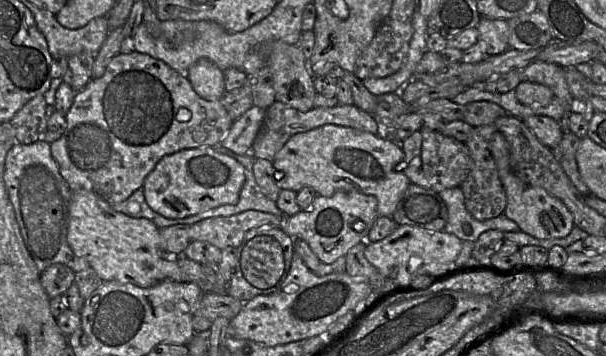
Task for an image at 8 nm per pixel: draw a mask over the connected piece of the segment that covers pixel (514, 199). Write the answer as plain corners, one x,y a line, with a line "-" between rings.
494,134
491,152
507,197
504,214
519,226
520,231
537,239
556,239
569,235
575,226
572,213
560,199
548,193
544,188
527,186
512,172
510,146
503,134

